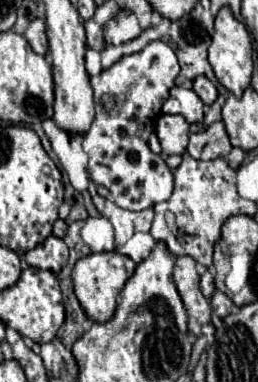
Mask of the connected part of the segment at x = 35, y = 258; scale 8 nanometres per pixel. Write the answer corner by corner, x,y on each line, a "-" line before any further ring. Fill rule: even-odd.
49,236
49,238
45,238
45,242
37,244
33,250
29,250
25,254
25,260
29,266
51,270
53,274
59,274
61,268
65,266
65,262
69,260
69,248
65,246
65,242
61,238

